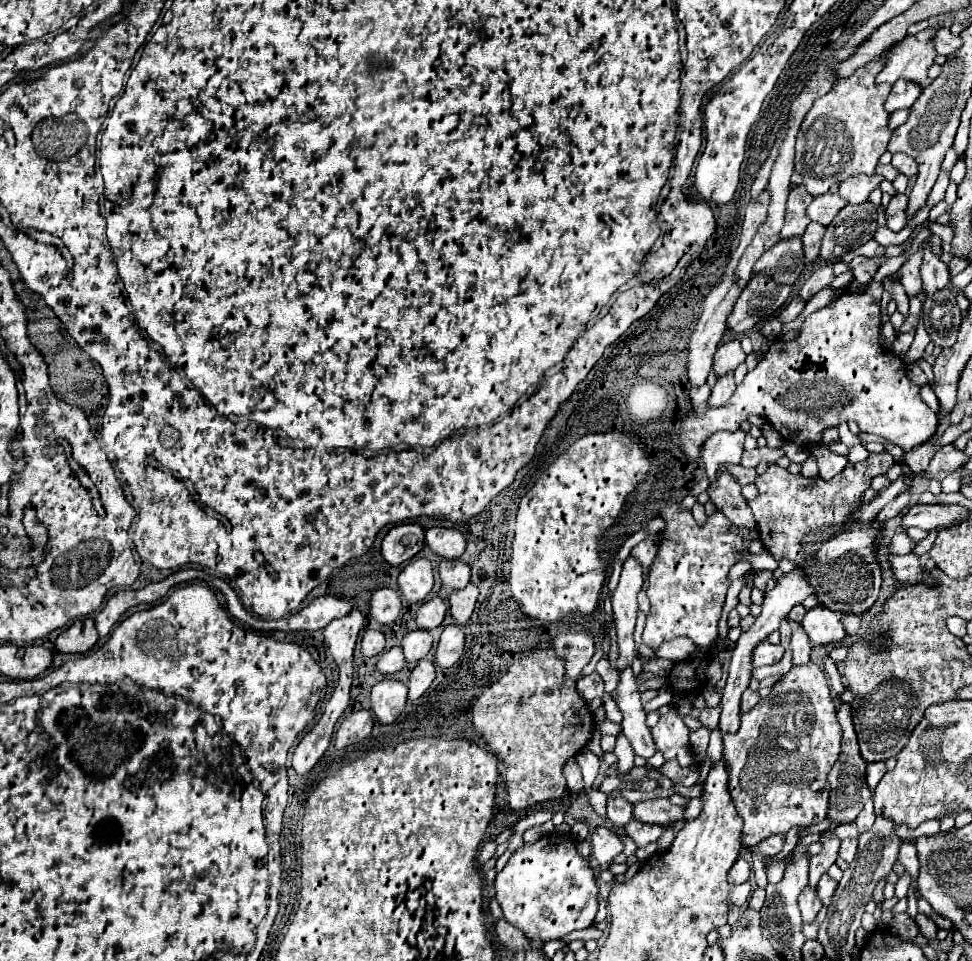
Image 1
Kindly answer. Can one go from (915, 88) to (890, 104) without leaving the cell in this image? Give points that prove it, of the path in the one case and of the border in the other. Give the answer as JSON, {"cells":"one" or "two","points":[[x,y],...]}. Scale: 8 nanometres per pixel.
{"cells":"one","points":[[911,93]]}

